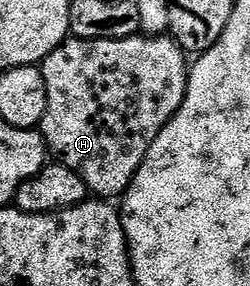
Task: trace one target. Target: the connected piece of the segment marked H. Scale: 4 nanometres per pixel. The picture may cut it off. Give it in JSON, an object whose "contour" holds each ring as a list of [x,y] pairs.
{"contour":[[[137,35],[134,37],[114,39],[113,41],[69,39],[55,49],[42,63],[42,72],[44,82],[46,83],[46,115],[42,122],[42,132],[44,142],[48,144],[49,154],[59,164],[70,167],[70,171],[77,173],[82,179],[82,183],[86,183],[89,194],[95,195],[100,199],[116,199],[123,195],[130,187],[130,183],[134,179],[140,164],[146,159],[146,155],[150,151],[154,139],[158,139],[160,132],[168,126],[170,118],[179,111],[180,105],[183,103],[184,96],[188,90],[190,61],[184,50],[181,49],[180,44],[177,41],[173,41],[171,36],[168,35]]]}

